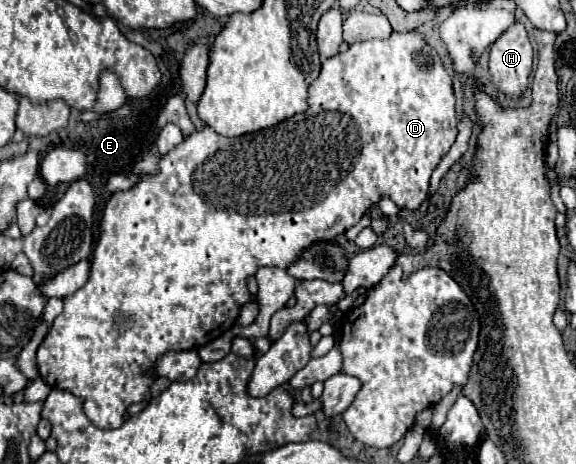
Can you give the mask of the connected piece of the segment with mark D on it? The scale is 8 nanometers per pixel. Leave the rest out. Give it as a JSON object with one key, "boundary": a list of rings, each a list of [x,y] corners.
{"boundary":[[[397,33],[385,41],[365,40],[363,43],[353,43],[345,53],[339,53],[327,61],[323,61],[321,75],[309,87],[309,109],[305,113],[293,115],[283,123],[249,133],[243,137],[221,137],[211,127],[203,127],[203,131],[193,133],[191,137],[183,139],[173,151],[169,151],[159,161],[159,175],[143,175],[139,183],[129,191],[113,193],[107,201],[101,217],[101,235],[93,251],[91,259],[91,273],[89,281],[75,291],[73,295],[65,297],[65,309],[61,315],[55,317],[47,337],[41,341],[37,349],[37,369],[41,379],[49,387],[65,389],[83,399],[83,411],[95,427],[101,429],[115,429],[121,427],[125,421],[127,407],[131,403],[141,403],[151,399],[149,387],[157,379],[157,375],[149,375],[149,367],[165,355],[165,351],[185,351],[185,349],[199,349],[209,341],[221,337],[227,329],[231,329],[239,317],[241,307],[251,299],[247,289],[247,279],[257,273],[259,267],[289,267],[299,253],[315,241],[335,239],[339,233],[351,229],[379,199],[381,195],[389,195],[397,207],[415,211],[425,199],[429,189],[431,171],[437,167],[441,157],[451,149],[457,135],[457,113],[455,113],[455,95],[453,83],[449,73],[439,61],[439,55],[427,45],[421,33]]]}

